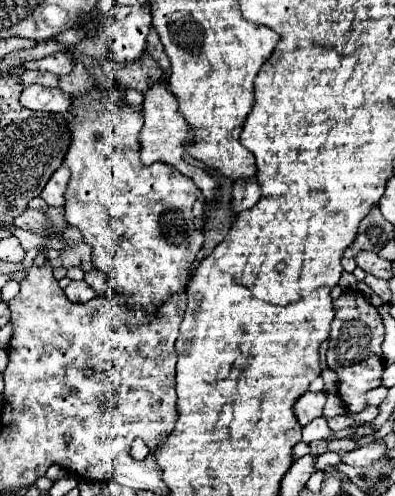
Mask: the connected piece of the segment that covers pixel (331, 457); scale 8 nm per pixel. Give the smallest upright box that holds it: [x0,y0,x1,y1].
[315,451,341,469]

